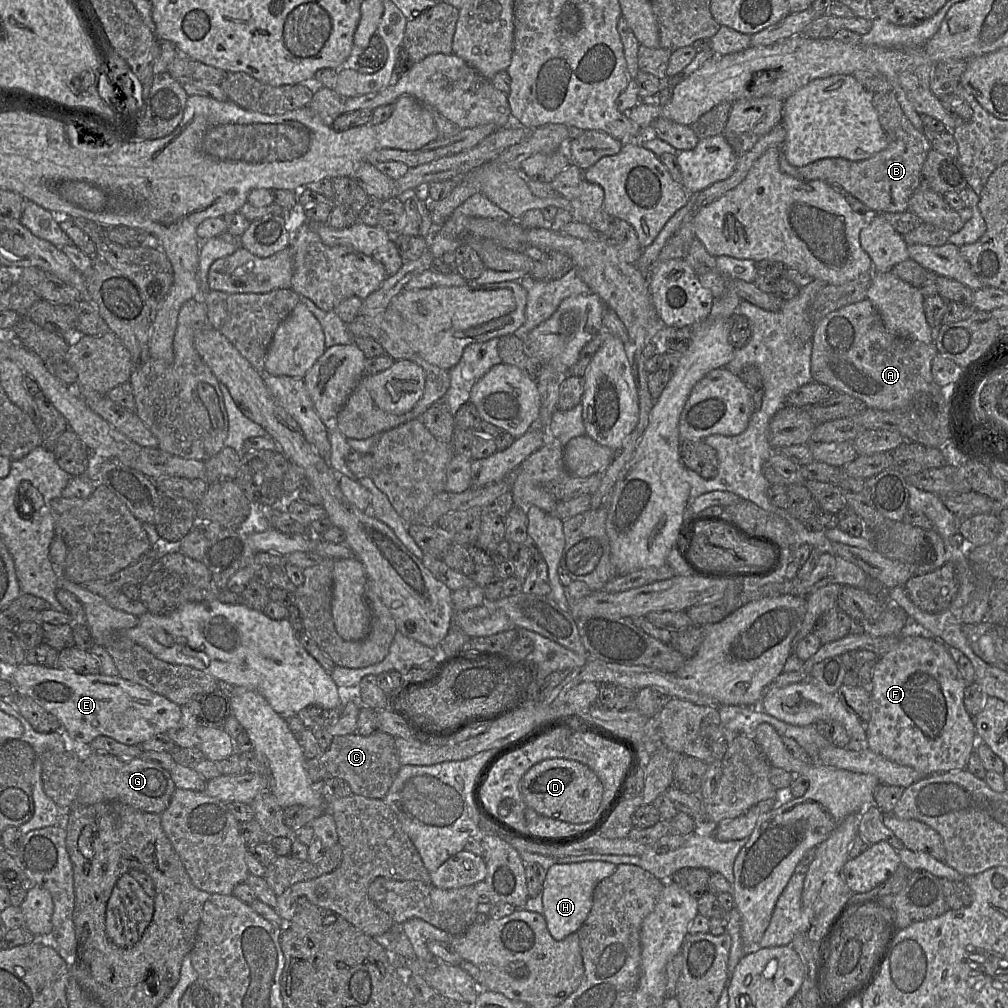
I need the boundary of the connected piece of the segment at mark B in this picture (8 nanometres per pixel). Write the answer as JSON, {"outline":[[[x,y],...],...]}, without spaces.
{"outline":[[[858,70],[853,73],[855,79],[871,95],[872,104],[878,114],[878,119],[887,138],[888,146],[869,159],[850,161],[844,158],[823,158],[806,166],[798,168],[800,177],[804,180],[822,180],[829,185],[839,185],[852,196],[860,200],[868,210],[877,213],[898,213],[908,210],[908,202],[913,193],[920,187],[920,175],[928,152],[932,149],[931,143],[924,132],[917,130],[904,114],[896,98],[893,87],[886,77],[878,71]]]}

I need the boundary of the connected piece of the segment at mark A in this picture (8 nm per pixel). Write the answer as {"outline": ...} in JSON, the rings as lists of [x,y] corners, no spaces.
{"outline":[[[867,298],[831,312],[814,326],[811,374],[814,382],[829,386],[863,401],[868,408],[894,410],[907,406],[925,392],[938,391],[931,371],[933,358],[938,353],[935,342],[924,343],[889,332],[883,320]]]}

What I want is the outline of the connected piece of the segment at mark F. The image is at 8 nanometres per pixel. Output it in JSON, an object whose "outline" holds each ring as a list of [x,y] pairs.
{"outline":[[[909,624],[896,647],[879,657],[873,669],[866,747],[922,775],[965,769],[979,741],[974,717],[964,706],[966,687],[957,654]]]}

